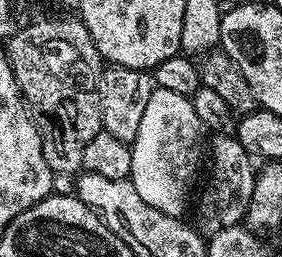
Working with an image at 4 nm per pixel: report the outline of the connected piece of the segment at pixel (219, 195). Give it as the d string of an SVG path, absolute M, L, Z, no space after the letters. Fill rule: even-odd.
M235 135L213 136L210 141L210 161L211 157L212 170L208 173L208 182L205 183L204 190L200 193L200 202L196 205L195 224L204 235L226 231L226 227L239 225L247 218L258 172L257 166L252 166L253 154L242 147Z

